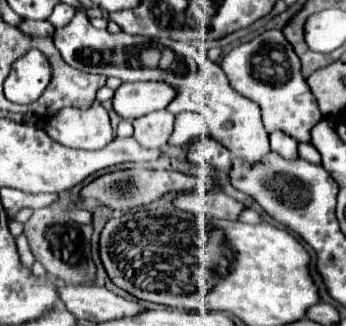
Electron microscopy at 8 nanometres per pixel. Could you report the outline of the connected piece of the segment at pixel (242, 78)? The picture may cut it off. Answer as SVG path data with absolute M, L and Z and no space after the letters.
M264 31L252 41L242 43L240 47L232 49L220 65L230 79L230 85L240 95L260 105L262 121L268 133L284 131L296 141L310 141L310 129L322 119L322 113L306 83L306 77L300 71L300 59L282 31Z

